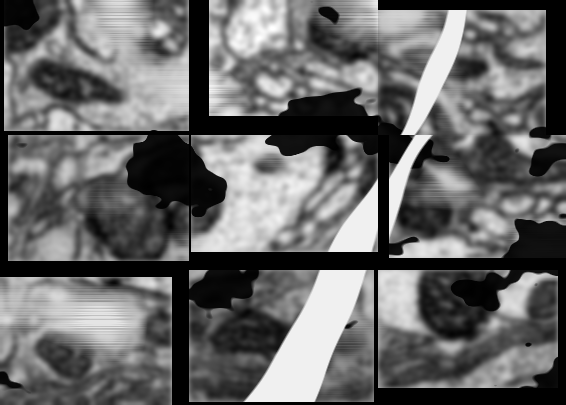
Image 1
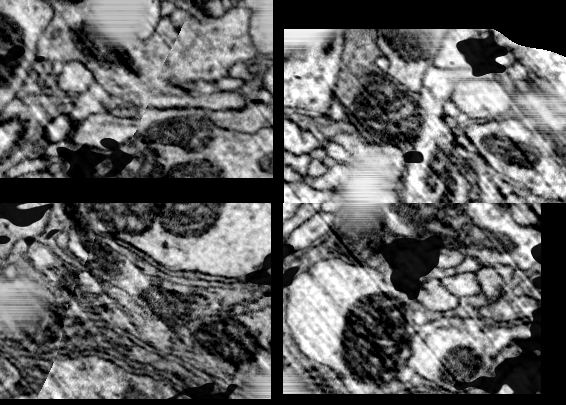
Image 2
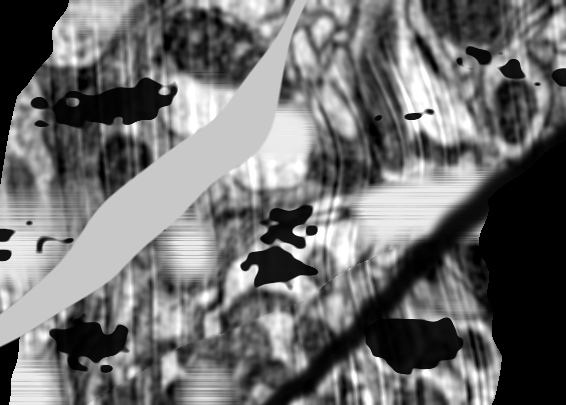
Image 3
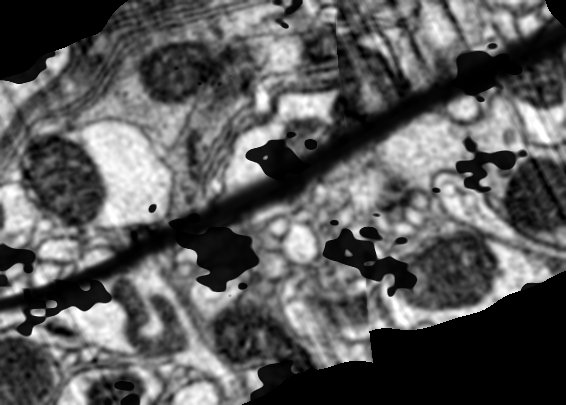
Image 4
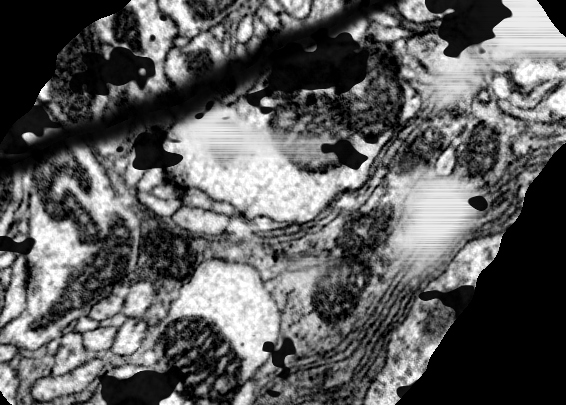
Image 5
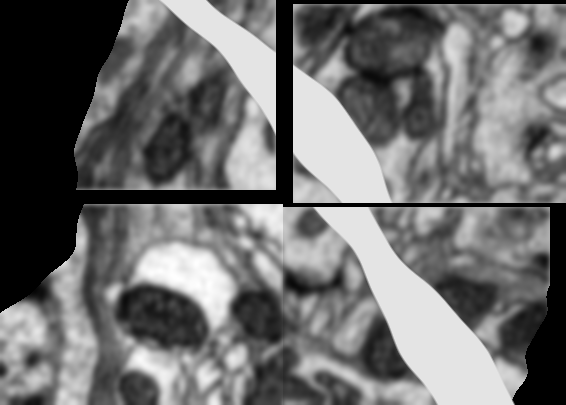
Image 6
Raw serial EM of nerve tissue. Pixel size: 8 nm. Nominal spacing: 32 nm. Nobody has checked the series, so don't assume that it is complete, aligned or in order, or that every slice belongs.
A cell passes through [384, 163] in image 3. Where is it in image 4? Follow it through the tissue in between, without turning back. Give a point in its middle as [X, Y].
[116, 295]

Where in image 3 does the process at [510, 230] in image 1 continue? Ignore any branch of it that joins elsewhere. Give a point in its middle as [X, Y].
[338, 113]

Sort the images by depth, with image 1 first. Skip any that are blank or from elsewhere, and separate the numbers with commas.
1, 2, 6, 5, 4, 3

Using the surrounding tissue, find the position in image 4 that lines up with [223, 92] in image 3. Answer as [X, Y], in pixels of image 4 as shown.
[107, 185]

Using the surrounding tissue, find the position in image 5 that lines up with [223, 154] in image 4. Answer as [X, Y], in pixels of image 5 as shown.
[292, 227]

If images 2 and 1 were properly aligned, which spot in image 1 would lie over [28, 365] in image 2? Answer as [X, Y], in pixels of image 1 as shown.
[72, 400]

